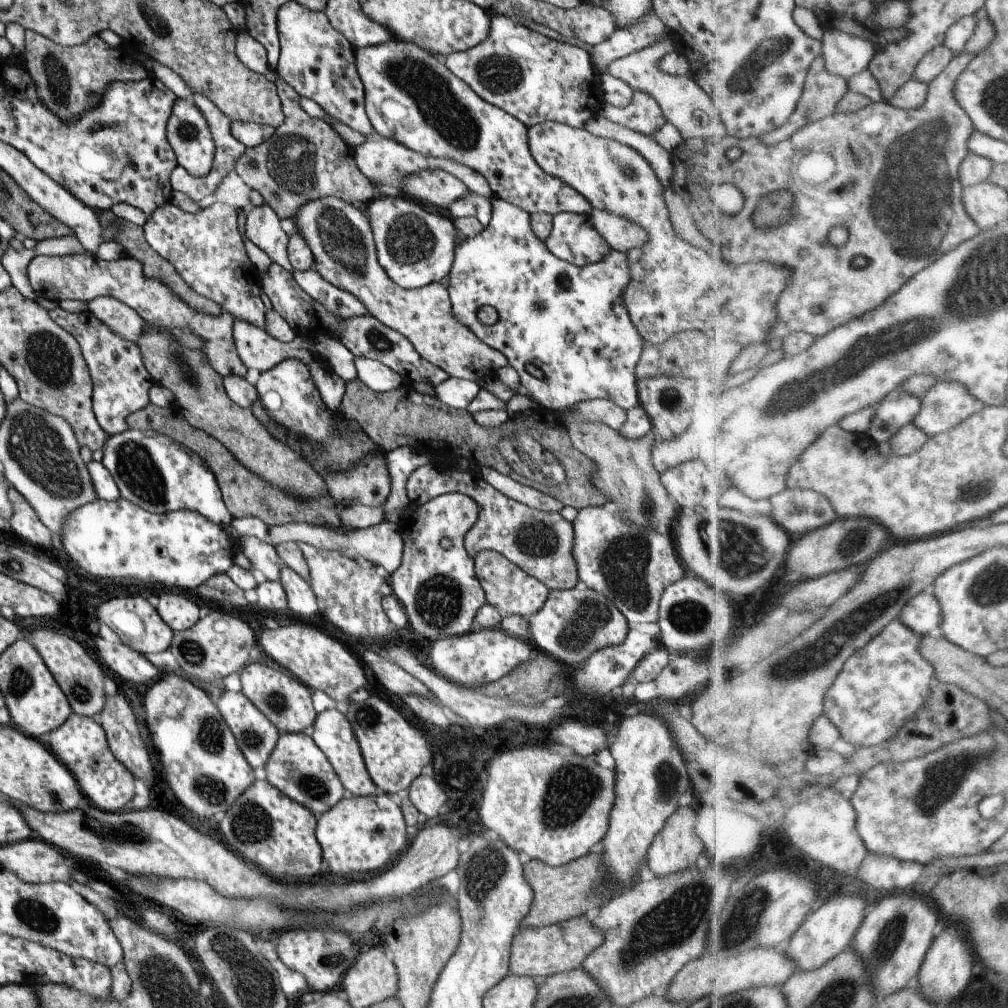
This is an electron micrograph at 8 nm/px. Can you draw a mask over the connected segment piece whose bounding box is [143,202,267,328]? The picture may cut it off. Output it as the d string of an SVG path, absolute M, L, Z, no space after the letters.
M171 202L164 203L148 217L143 224L143 232L153 250L171 262L177 273L197 293L220 304L220 310L228 312L232 320L244 320L252 326L264 328L267 311L260 296L259 271L246 253L244 238L238 229L238 212L234 207L224 203L208 202L200 212L189 213Z

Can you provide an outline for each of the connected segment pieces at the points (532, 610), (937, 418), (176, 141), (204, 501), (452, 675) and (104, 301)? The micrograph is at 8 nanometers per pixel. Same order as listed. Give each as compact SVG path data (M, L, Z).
M482 550L476 554L473 562L476 577L484 590L487 603L500 611L502 616L516 614L528 620L540 611L549 596L550 590L542 582L526 574L502 554L492 550Z
M939 381L922 399L923 407L915 424L929 438L956 429L987 407L964 384L956 381Z
M177 98L167 124L167 137L169 145L172 146L176 155L178 165L186 169L193 177L205 177L212 170L215 142L206 117L198 107L190 106L183 99Z
M127 429L110 435L102 450L102 465L112 474L122 498L150 513L168 513L181 509L194 510L210 522L225 527L233 517L223 502L220 486L208 464L196 452L180 445L172 438L152 430Z
M475 627L467 634L446 636L436 640L430 646L429 660L432 670L450 682L466 688L479 689L505 675L511 675L511 671L518 664L528 663L537 654L538 650L529 641L509 636L502 629Z
M39 296L34 299L34 302L38 302L48 312L56 306L71 314L80 314L82 311L89 310L96 318L110 326L110 330L114 330L114 334L118 334L120 338L130 340L130 342L138 342L140 334L144 332L144 320L130 306L112 296L98 296L88 303L64 300L59 304Z

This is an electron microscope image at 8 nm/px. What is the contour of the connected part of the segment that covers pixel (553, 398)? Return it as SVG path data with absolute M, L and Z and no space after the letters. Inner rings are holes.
M494 196L494 202L491 204L491 207L491 221L487 224L486 228L476 236L462 238L460 244L455 246L454 260L451 271L449 272L450 280L447 289L456 319L459 319L464 326L468 326L480 342L484 342L486 346L490 346L494 350L498 350L498 352L504 354L508 358L508 366L512 366L518 372L518 382L526 388L526 392L528 392L527 397L536 402L539 407L550 410L555 415L562 414L563 410L576 406L578 402L586 402L586 400L598 398L610 400L610 402L618 404L622 410L639 406L638 381L636 380L635 369L640 356L642 356L642 349L646 342L640 336L638 330L636 330L636 326L632 324L628 310L624 305L623 292L632 278L632 269L629 265L627 254L612 249L611 253L601 261L591 265L577 267L569 262L556 258L548 250L545 242L539 240L532 230L531 214L527 210L521 209L520 206L512 204L498 196ZM484 306L492 306L492 308L496 309L498 321L494 326L482 326L480 324L478 312ZM528 364L534 368L534 372L540 372L540 374L538 376L528 374Z

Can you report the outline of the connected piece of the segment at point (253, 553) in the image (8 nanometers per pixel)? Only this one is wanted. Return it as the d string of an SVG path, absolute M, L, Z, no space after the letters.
M242 536L240 540L242 553L250 560L254 570L261 572L267 581L278 582L282 566L275 548L266 541L259 540L256 536Z

